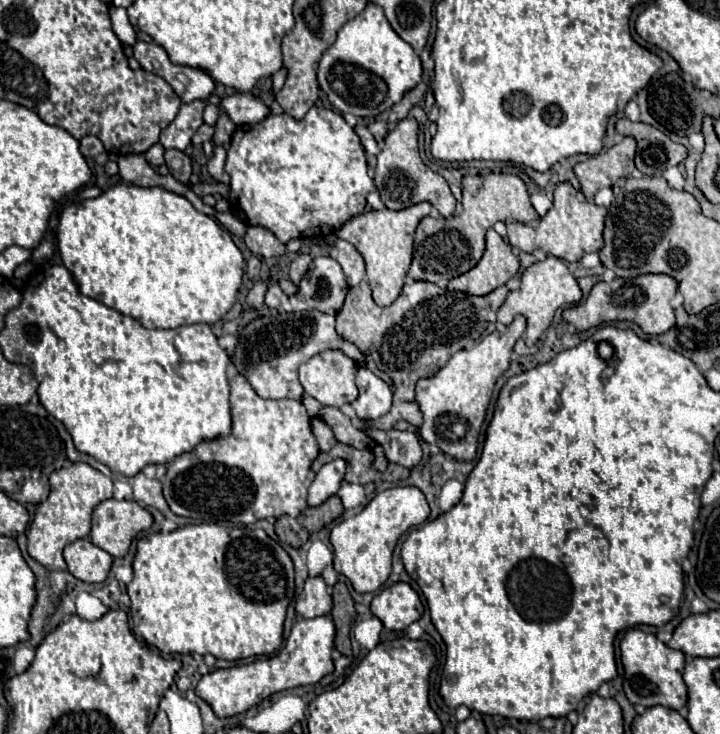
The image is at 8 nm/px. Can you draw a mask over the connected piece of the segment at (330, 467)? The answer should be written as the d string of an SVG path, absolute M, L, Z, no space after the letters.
M336 458L324 464L308 490L308 506L320 506L330 496L334 496L344 480L344 474L346 474L346 460Z

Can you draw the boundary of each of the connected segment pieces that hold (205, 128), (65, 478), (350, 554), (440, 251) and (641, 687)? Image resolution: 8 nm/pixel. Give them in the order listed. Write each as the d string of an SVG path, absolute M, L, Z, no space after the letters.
M202 124L200 126L200 130L194 134L194 138L192 138L192 144L196 146L196 144L202 144L202 142L206 142L206 140L210 140L214 136L214 126L208 126L208 124Z
M84 462L70 464L52 472L50 496L38 506L28 528L28 554L48 570L66 570L66 562L62 556L64 546L90 534L90 516L94 506L112 497L112 480Z
M416 486L390 488L376 494L368 506L352 516L342 520L332 528L330 542L334 546L334 570L344 574L356 592L376 592L390 576L392 552L398 538L410 528L422 524L430 514L426 496Z
M484 174L484 176L464 176L462 180L462 210L452 218L432 218L426 216L416 230L414 236L414 260L408 276L418 282L434 282L440 288L472 270L482 254L484 254L484 236L486 230L492 228L498 220L516 220L516 222L534 222L538 220L538 212L530 204L530 194L526 184L512 174Z
M638 628L626 632L620 642L622 664L624 664L624 694L632 704L642 704L652 708L662 704L672 710L682 710L688 700L688 688L682 680L684 672L684 654L680 650L668 648L654 634L646 634Z

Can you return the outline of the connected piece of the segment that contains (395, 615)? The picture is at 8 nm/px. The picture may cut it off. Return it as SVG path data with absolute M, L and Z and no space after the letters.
M406 582L392 584L376 594L370 610L382 620L384 628L388 630L404 630L424 614L420 596Z

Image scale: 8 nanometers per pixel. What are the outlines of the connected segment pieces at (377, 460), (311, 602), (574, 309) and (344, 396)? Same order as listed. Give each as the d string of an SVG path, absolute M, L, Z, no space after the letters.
M374 446L374 460L372 460L372 468L374 470L378 470L378 472L384 472L386 470L386 466L388 466L388 458L386 458L386 454L384 454L384 450L382 450L382 446Z
M314 576L306 580L304 592L296 600L296 612L304 618L328 616L332 610L332 596L328 594L328 586L322 576Z
M646 274L646 276L636 276L636 278L616 278L614 282L598 282L590 290L590 296L586 302L570 306L564 310L564 320L568 324L574 324L578 332L584 332L588 328L596 328L604 322L614 322L614 320L628 320L636 322L646 334L664 334L676 324L674 308L672 308L672 298L678 292L678 284L672 276L666 274Z
M328 350L312 356L300 366L300 384L304 392L324 406L342 408L354 402L358 388L354 384L356 362L340 350Z

